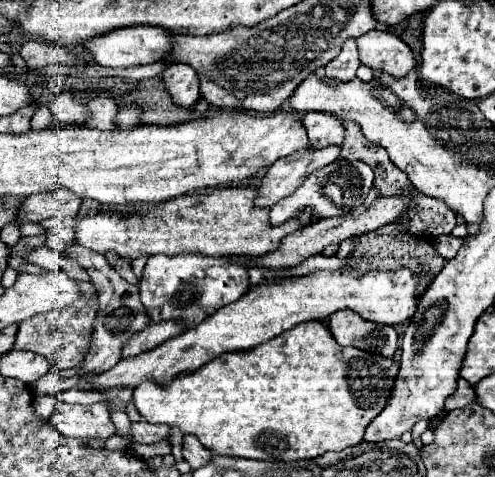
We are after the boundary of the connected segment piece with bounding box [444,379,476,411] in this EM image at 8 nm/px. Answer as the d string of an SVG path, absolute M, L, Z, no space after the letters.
M458 379L456 391L454 391L454 395L450 395L450 399L446 401L446 405L444 405L444 411L462 409L462 407L466 407L466 405L470 405L470 403L474 403L474 401L476 401L474 389L472 389L472 387L470 387L466 381Z

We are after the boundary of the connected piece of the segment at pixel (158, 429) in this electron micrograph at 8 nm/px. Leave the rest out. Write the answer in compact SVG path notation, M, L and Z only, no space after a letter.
M146 421L140 423L132 423L132 437L136 443L158 443L162 439L166 439L170 435L170 427L166 425L152 425Z

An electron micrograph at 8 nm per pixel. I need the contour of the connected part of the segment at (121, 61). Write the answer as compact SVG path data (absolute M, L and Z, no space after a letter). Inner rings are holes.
M134 25L114 29L110 33L98 35L90 41L84 41L84 47L90 51L94 61L104 67L132 67L132 65L146 65L160 61L170 51L170 37L162 27L156 25Z

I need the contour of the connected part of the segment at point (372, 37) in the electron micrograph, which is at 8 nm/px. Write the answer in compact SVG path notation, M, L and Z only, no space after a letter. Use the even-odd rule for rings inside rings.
M372 29L356 39L360 61L374 71L388 73L396 79L402 79L404 73L410 73L416 67L416 57L412 49L390 31Z

